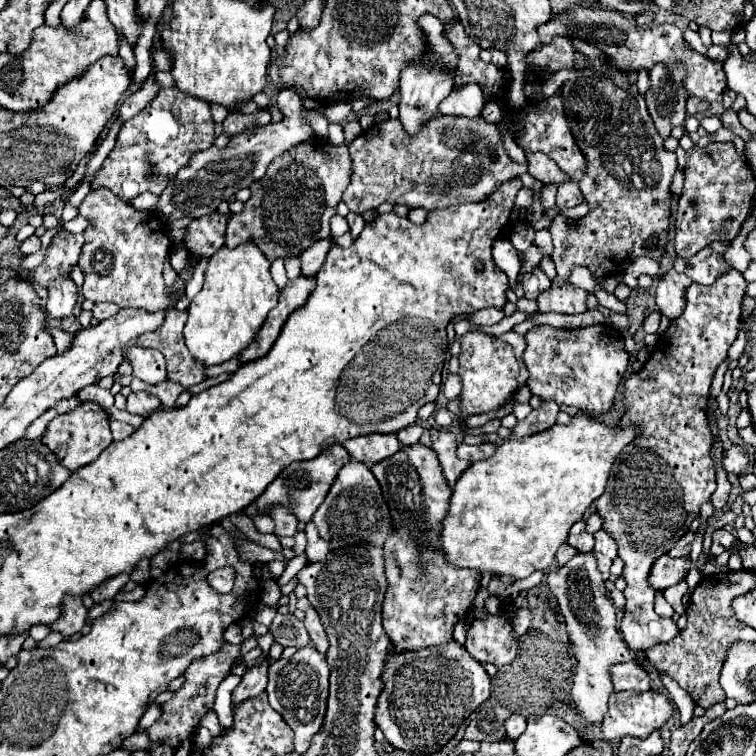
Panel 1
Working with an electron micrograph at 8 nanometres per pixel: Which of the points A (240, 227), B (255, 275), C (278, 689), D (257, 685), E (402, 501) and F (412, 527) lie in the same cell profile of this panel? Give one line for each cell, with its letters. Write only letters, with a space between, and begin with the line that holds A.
A
B
C
D
E F

